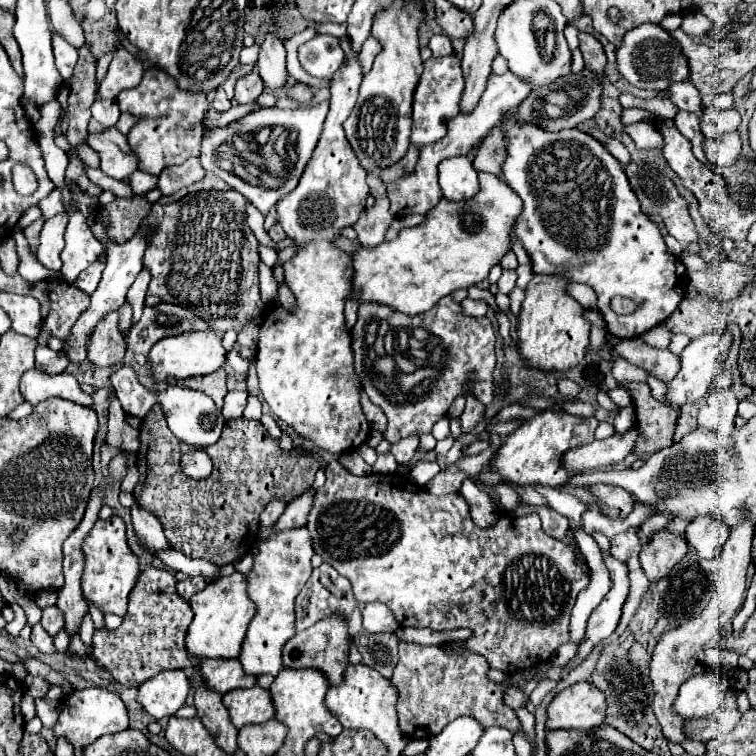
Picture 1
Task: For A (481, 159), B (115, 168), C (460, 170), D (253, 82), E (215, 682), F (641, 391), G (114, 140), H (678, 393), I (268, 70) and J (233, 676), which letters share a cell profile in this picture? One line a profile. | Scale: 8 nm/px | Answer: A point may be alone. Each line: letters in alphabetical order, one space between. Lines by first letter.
A
B G
C
D
E J
F
H
I

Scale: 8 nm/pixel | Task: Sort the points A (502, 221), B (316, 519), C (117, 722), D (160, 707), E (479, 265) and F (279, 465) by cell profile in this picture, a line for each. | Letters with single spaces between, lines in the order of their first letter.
A E
B
C
D
F

